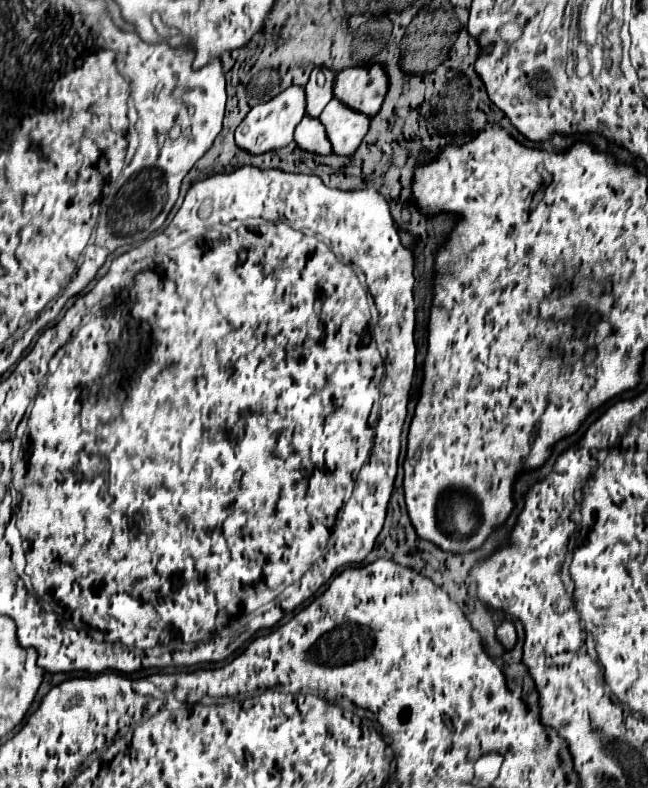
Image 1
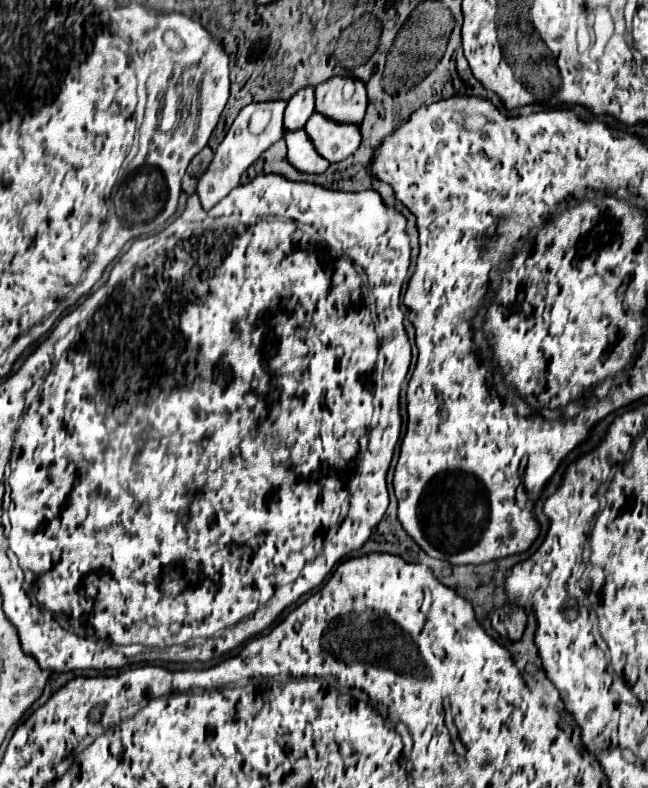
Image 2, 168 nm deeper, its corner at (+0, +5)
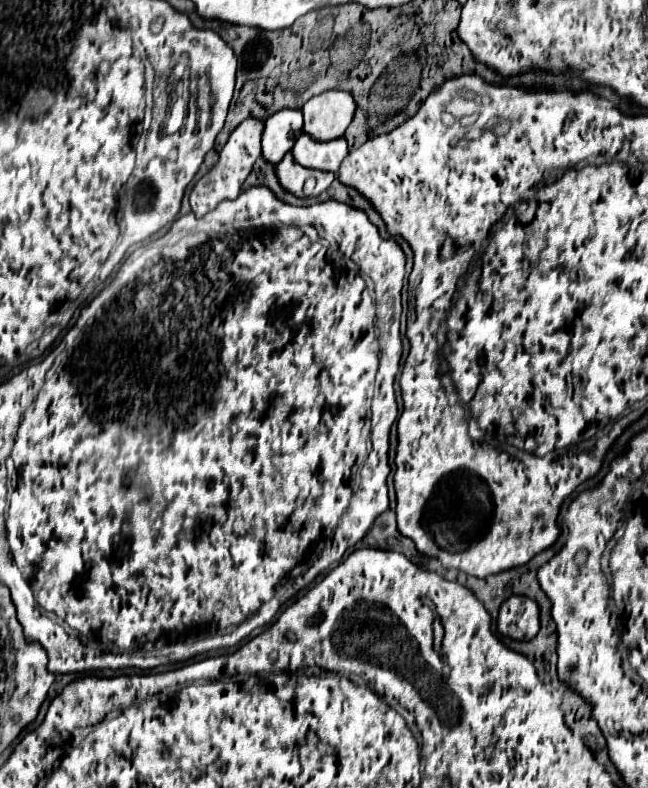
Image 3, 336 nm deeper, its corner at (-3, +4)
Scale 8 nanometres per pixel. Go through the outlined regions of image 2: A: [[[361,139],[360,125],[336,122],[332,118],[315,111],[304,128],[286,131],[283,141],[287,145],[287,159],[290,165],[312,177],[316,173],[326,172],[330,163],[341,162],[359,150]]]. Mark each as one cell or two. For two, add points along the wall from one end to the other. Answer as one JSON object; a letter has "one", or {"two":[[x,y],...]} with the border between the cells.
{"A":{"two":[[304,128],[316,150],[329,163]]}}

